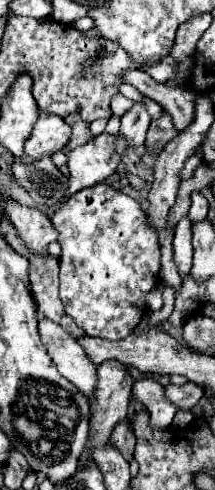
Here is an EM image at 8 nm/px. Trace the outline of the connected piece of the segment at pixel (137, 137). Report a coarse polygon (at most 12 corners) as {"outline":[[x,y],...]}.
{"outline":[[134,107],[122,117],[120,135],[128,147],[146,141],[150,117],[146,107]]}

